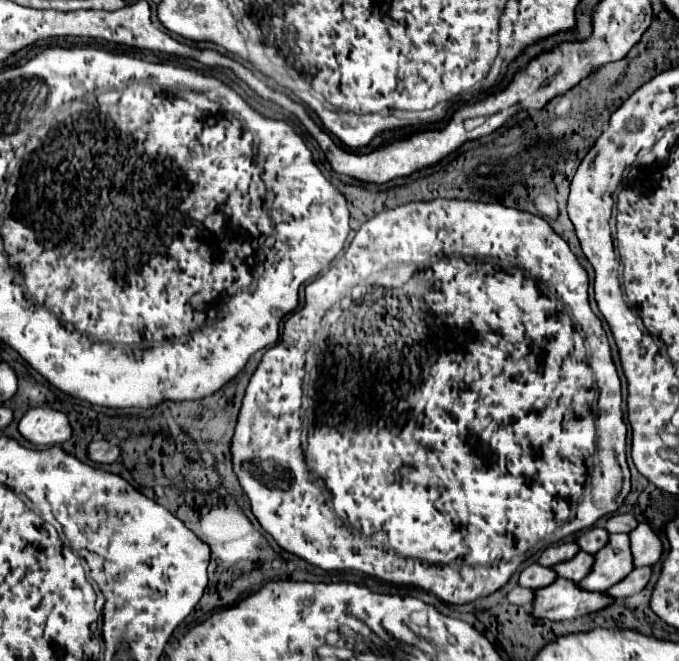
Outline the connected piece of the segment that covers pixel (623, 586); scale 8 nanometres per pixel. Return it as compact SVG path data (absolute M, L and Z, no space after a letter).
M640 567L640 569L634 569L630 575L626 575L622 581L618 581L616 585L612 585L606 595L612 597L614 601L620 601L620 599L626 599L626 597L632 597L636 593L640 593L646 583L650 581L650 575L652 575L652 569L650 567Z

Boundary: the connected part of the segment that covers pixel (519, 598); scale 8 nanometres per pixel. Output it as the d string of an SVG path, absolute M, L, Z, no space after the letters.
M514 587L514 589L506 595L506 599L508 599L510 603L520 605L520 607L524 607L524 609L530 609L530 605L532 605L532 597L534 597L534 591L520 589L520 587Z

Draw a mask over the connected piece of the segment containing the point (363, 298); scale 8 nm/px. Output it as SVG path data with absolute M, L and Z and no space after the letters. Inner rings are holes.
M434 199L434 201L424 201L424 203L406 203L396 209L378 213L376 217L372 217L370 221L366 221L360 227L360 231L356 233L356 237L352 239L348 249L342 251L332 261L330 269L322 277L318 277L306 285L306 305L300 311L290 315L290 319L284 325L282 339L272 349L268 349L264 353L260 365L256 367L256 371L250 379L246 395L244 395L242 411L240 411L236 433L232 439L232 457L234 457L234 471L238 475L238 481L250 497L254 517L276 539L276 543L282 549L306 559L308 563L312 563L320 569L326 569L326 571L354 569L354 571L362 571L366 575L372 575L372 577L378 577L378 579L384 579L390 583L418 585L418 587L434 593L438 599L442 599L446 603L454 603L454 605L462 605L462 603L468 603L478 597L486 597L486 595L494 593L512 577L512 573L526 559L530 559L532 555L538 555L548 545L560 541L566 535L578 533L584 527L588 529L600 517L616 511L631 490L631 473L626 456L626 425L622 423L620 377L618 377L618 371L612 363L610 345L608 345L608 337L602 329L602 321L592 313L590 303L588 303L588 273L586 273L586 269L578 263L578 259L570 251L568 243L560 235L556 235L554 229L542 217L526 213L526 211L510 209L504 205L478 205L476 201ZM560 299L570 299L570 309L566 309L566 303L562 303ZM584 341L594 341L594 363L588 361Z

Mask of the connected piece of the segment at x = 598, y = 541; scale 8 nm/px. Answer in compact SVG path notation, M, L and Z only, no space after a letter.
M590 527L588 531L576 537L576 545L590 555L598 553L606 545L606 541L608 541L608 533L602 527Z

